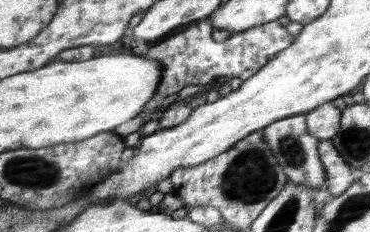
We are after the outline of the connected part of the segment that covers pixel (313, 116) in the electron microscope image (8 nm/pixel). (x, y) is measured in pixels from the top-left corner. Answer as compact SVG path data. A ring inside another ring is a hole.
M332 102L320 104L311 112L306 112L308 132L320 141L330 140L339 132L342 111Z

